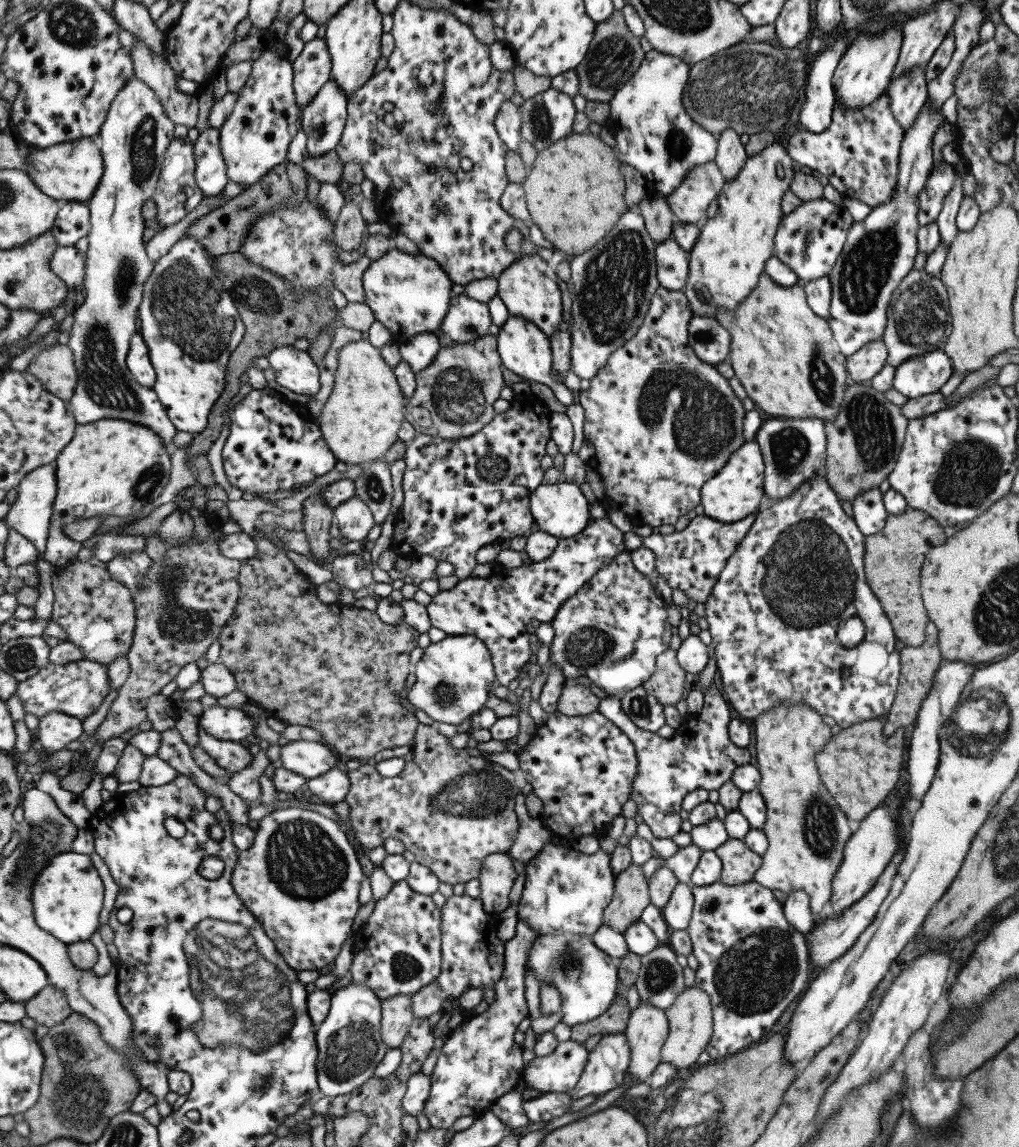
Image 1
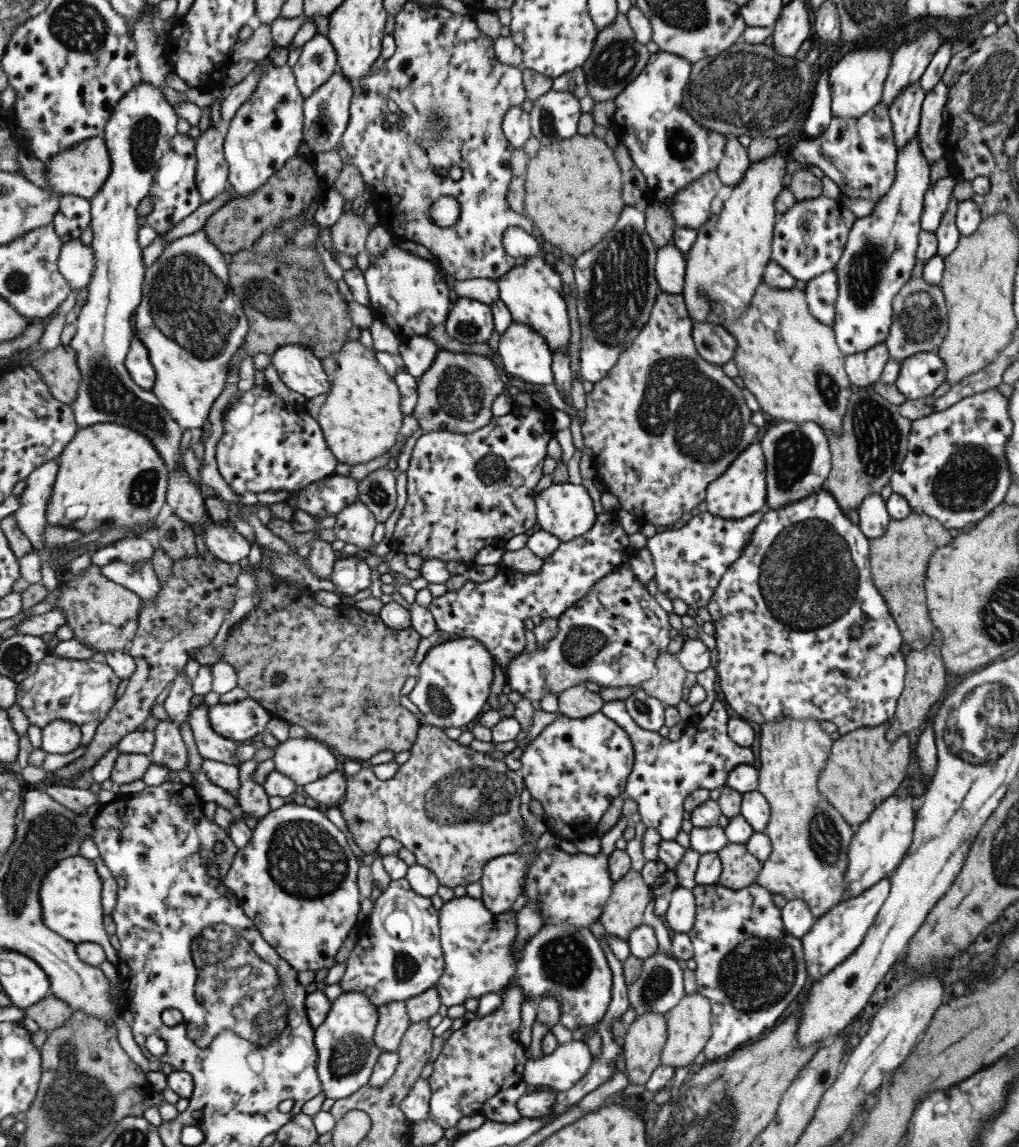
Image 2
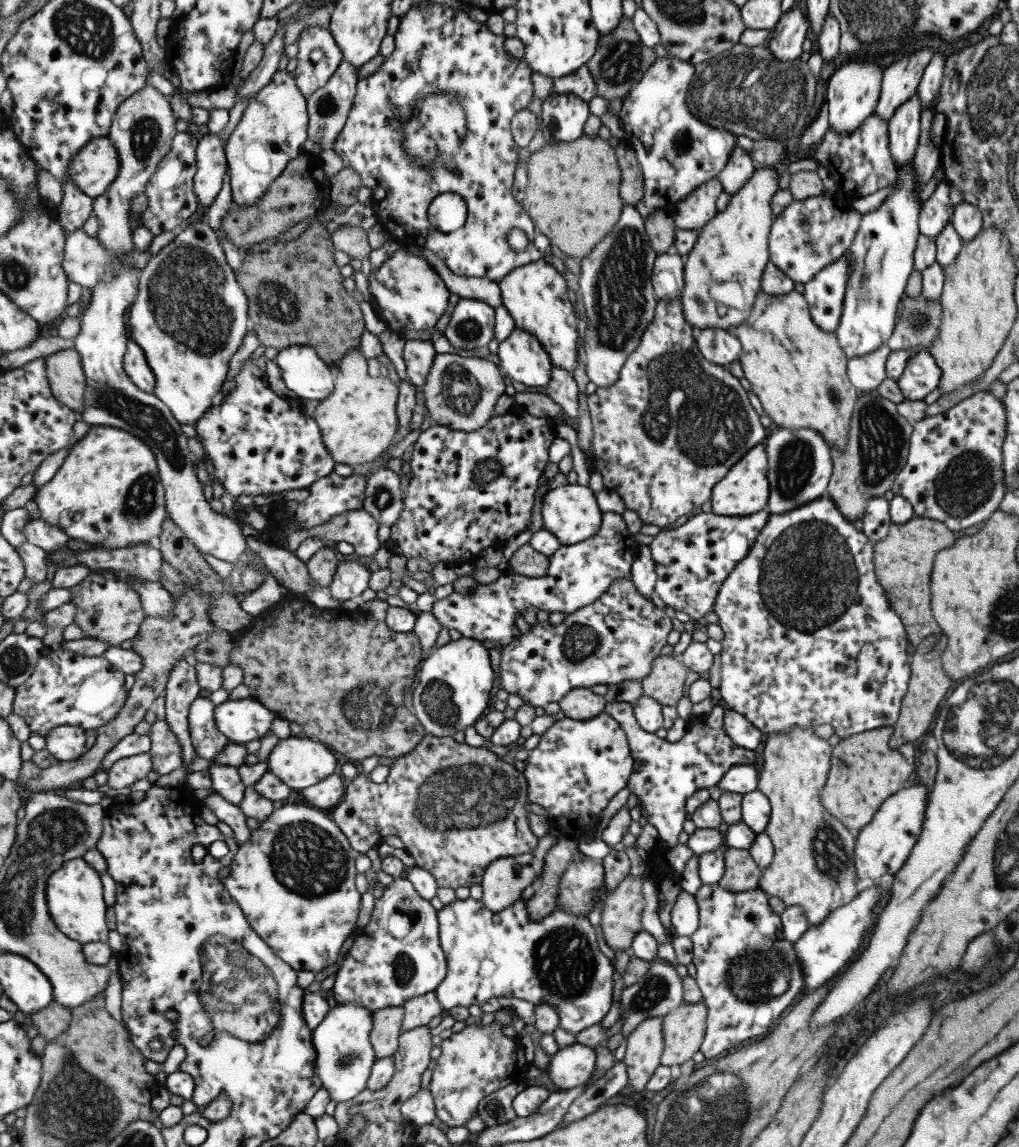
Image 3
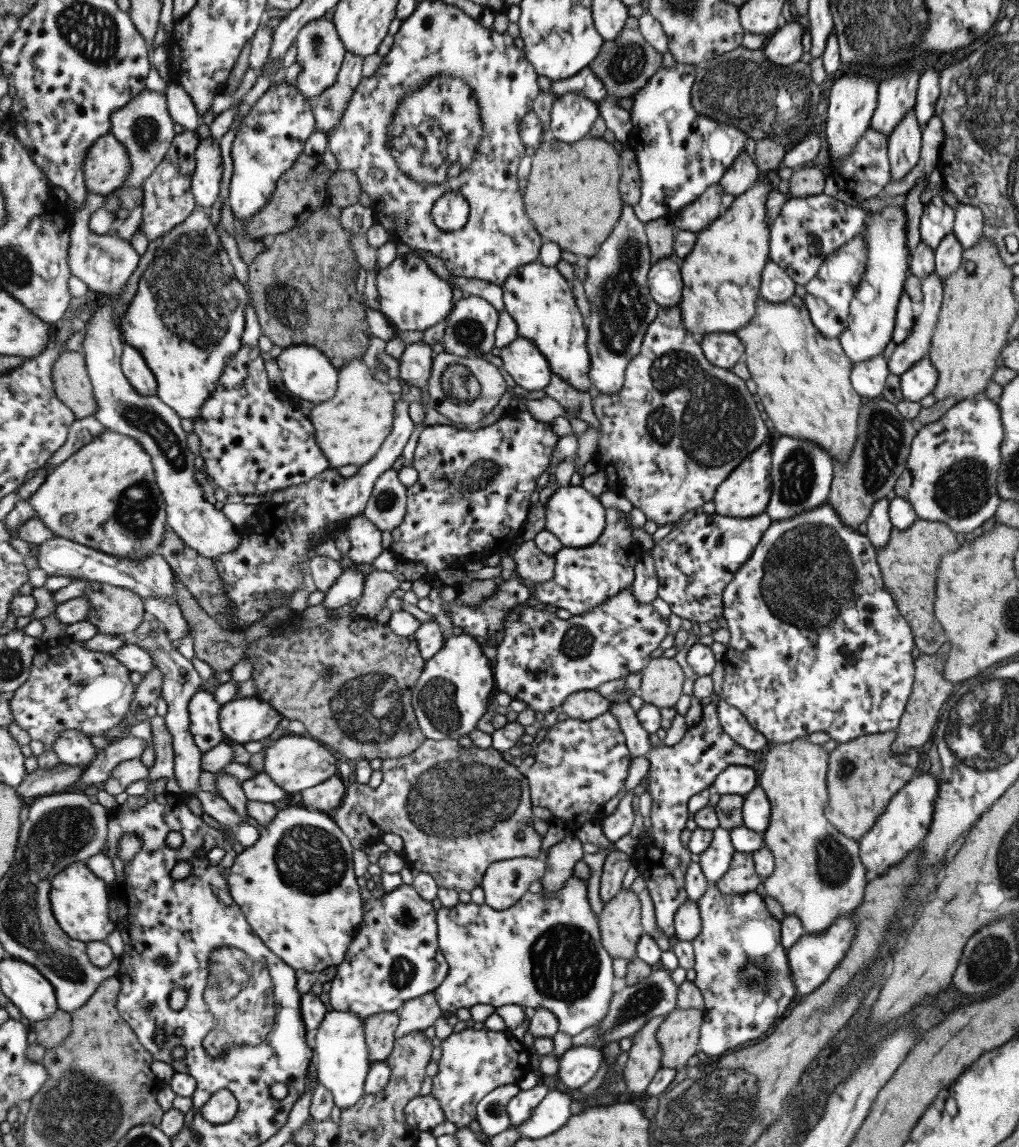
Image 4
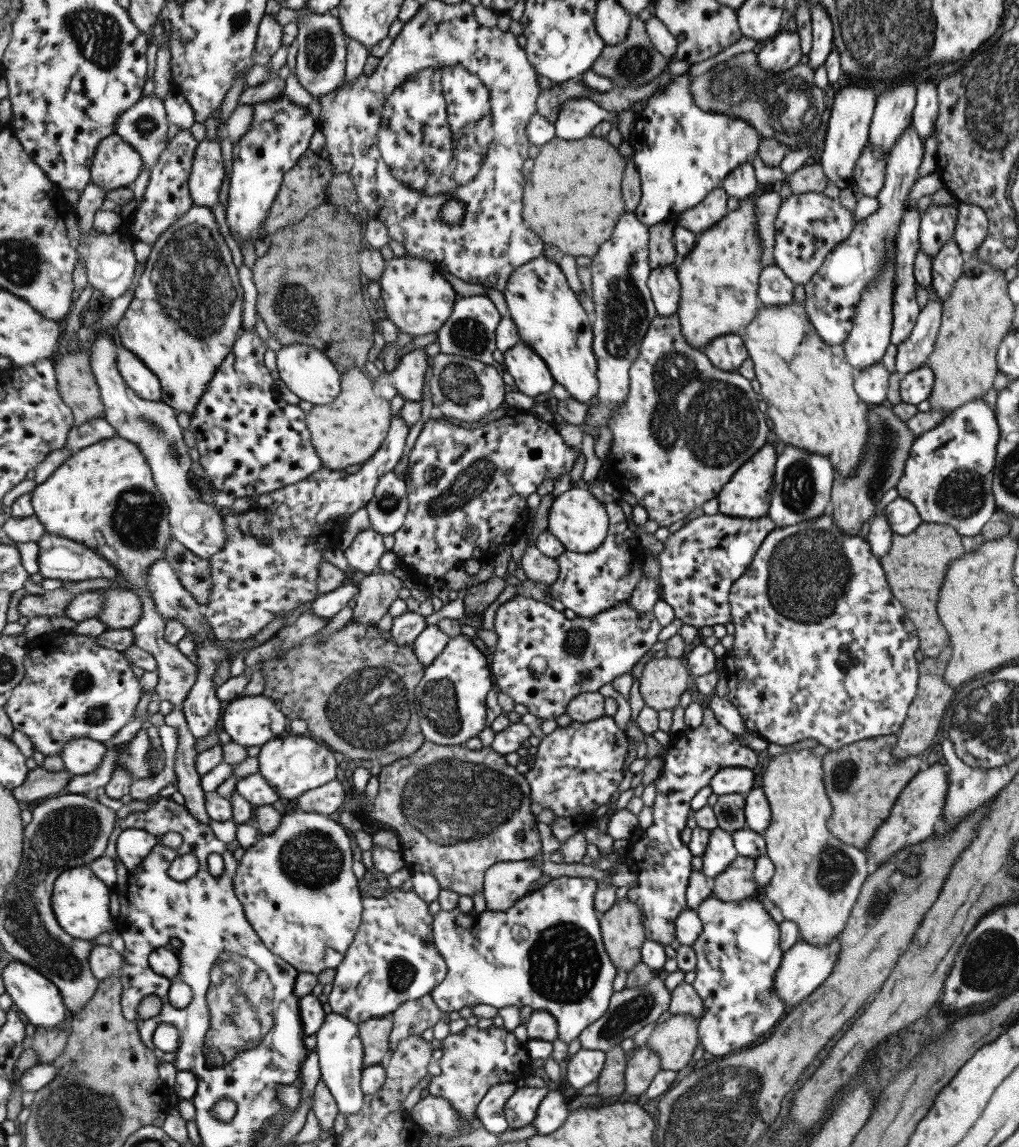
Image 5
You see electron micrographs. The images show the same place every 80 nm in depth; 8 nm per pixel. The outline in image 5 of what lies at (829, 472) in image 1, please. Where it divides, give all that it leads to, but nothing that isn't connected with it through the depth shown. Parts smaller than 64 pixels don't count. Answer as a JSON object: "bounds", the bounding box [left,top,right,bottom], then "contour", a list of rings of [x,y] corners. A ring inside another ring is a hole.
{"bounds":[830,401,914,537],"contour":[[[885,401],[878,405],[870,405],[866,410],[868,437],[864,444],[864,453],[850,477],[842,477],[835,472],[830,488],[830,517],[835,526],[847,536],[855,537],[861,524],[868,522],[875,514],[876,504],[884,492],[895,488],[902,475],[905,459],[910,452],[914,436],[906,425]]]}

